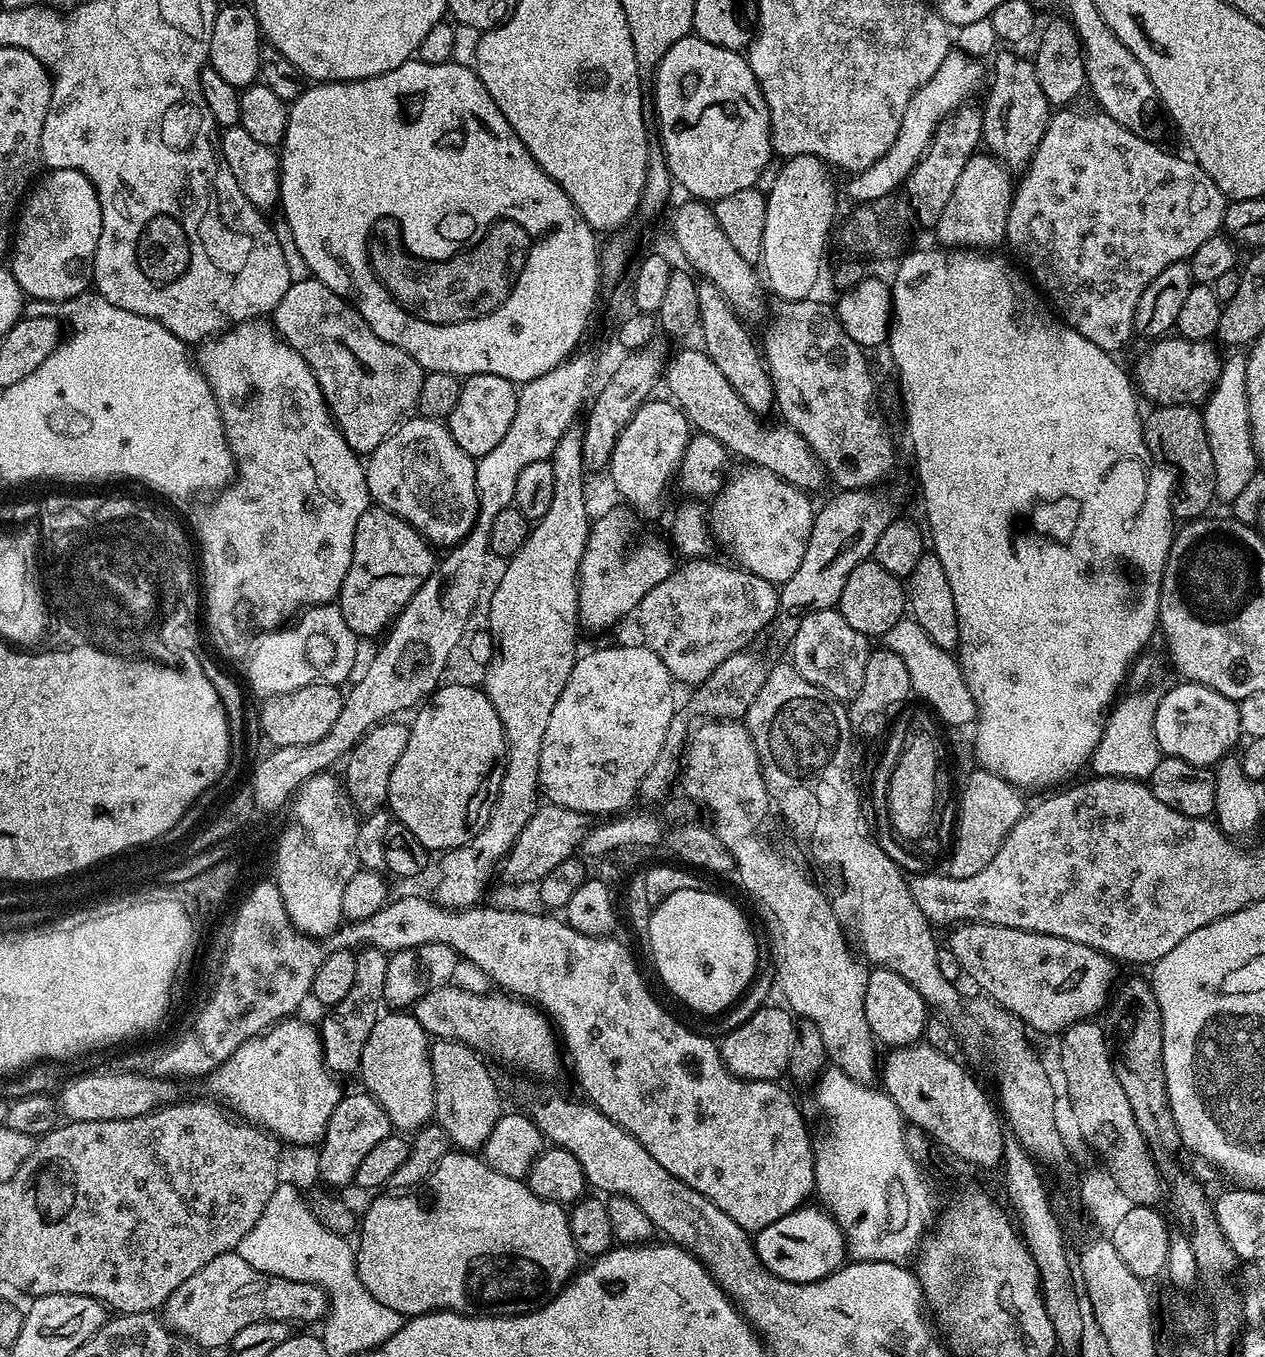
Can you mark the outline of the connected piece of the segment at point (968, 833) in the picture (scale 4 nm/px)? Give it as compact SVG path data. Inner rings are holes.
M993 772L989 775L981 773L973 776L971 787L961 791L960 796L964 802L960 805L954 839L950 844L952 857L949 858L946 868L947 875L953 876L955 880L970 878L978 874L978 870L986 870L986 866L990 866L990 858L998 854L1009 830L1024 817L1026 811L1025 793Z

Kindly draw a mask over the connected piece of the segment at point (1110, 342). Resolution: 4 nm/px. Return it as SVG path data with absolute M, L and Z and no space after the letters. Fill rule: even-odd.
M1061 107L1053 111L1052 117L1048 120L1046 134L1042 142L1038 142L1038 150L1034 150L1034 158L1028 163L1028 167L1023 169L1021 176L1024 177L1018 180L1012 193L1012 205L1006 222L1006 244L1016 251L1015 259L1021 265L1028 264L1029 270L1032 271L1031 279L1039 285L1042 292L1044 287L1043 295L1051 301L1054 308L1056 303L1055 311L1059 313L1064 323L1069 324L1078 334L1082 334L1082 338L1090 338L1090 342L1094 342L1094 346L1098 346L1102 351L1116 354L1119 353L1119 348L1134 336L1134 314L1138 306L1138 298L1142 298L1142 290L1146 290L1146 286L1150 286L1150 282L1154 282L1154 278L1158 278L1158 274L1162 274L1166 266L1179 260L1187 261L1194 254L1194 250L1198 250L1198 246L1206 242L1206 238L1215 236L1221 231L1226 198L1222 190L1214 186L1214 178L1210 178L1210 174L1206 174L1206 170L1202 170L1202 166L1195 160L1191 158L1183 160L1172 152L1163 152L1159 148L1161 146L1159 143L1126 130L1126 126L1118 126L1118 122L1114 122L1114 118L1110 118L1105 112L1099 110L1083 112L1076 107Z

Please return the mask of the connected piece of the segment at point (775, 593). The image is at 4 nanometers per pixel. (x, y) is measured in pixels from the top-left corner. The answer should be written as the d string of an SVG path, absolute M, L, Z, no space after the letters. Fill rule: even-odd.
M688 558L684 565L673 567L672 572L666 578L666 582L658 582L654 590L642 598L640 607L634 613L634 620L640 623L640 632L643 643L670 670L673 681L698 686L730 654L743 652L745 648L755 645L756 635L763 633L771 625L776 617L776 611L780 605L780 593L777 585L771 584L766 578L758 578L758 574L749 572L743 566L731 568L728 564L715 564L712 558Z

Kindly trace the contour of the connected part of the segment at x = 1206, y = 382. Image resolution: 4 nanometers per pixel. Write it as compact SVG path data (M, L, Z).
M1179 334L1169 335L1167 338L1160 338L1155 341L1156 344L1144 356L1144 361L1137 366L1134 371L1134 384L1138 389L1139 395L1145 401L1153 400L1153 405L1162 404L1190 404L1193 406L1203 405L1209 394L1214 390L1218 382L1222 355L1215 348L1212 340L1187 340Z

